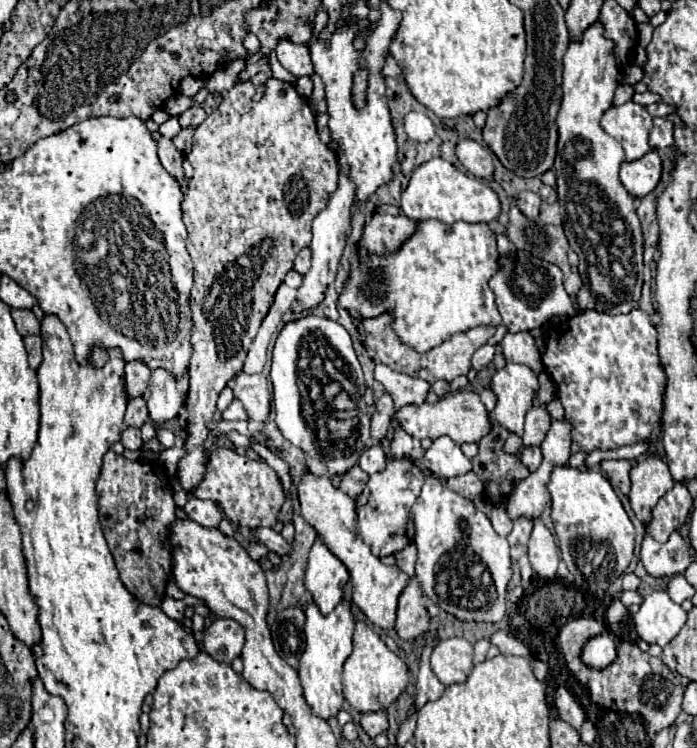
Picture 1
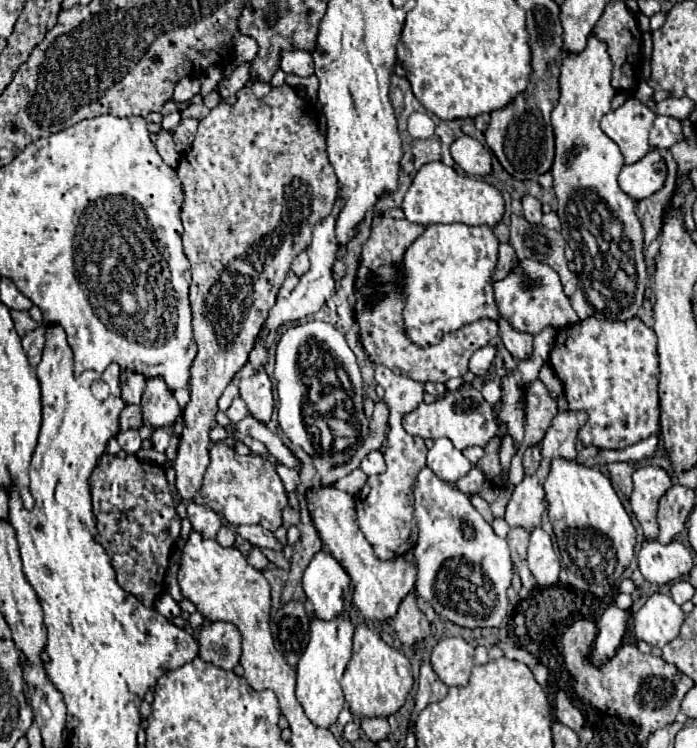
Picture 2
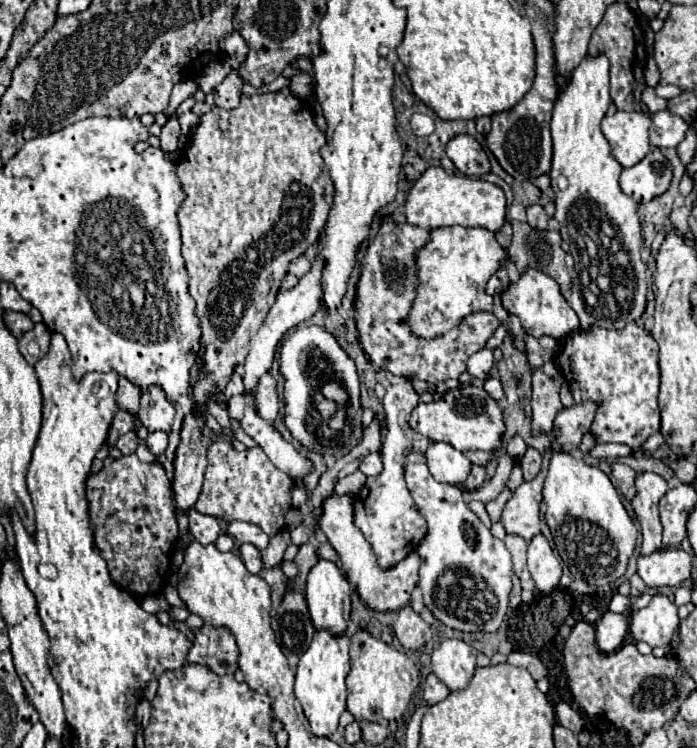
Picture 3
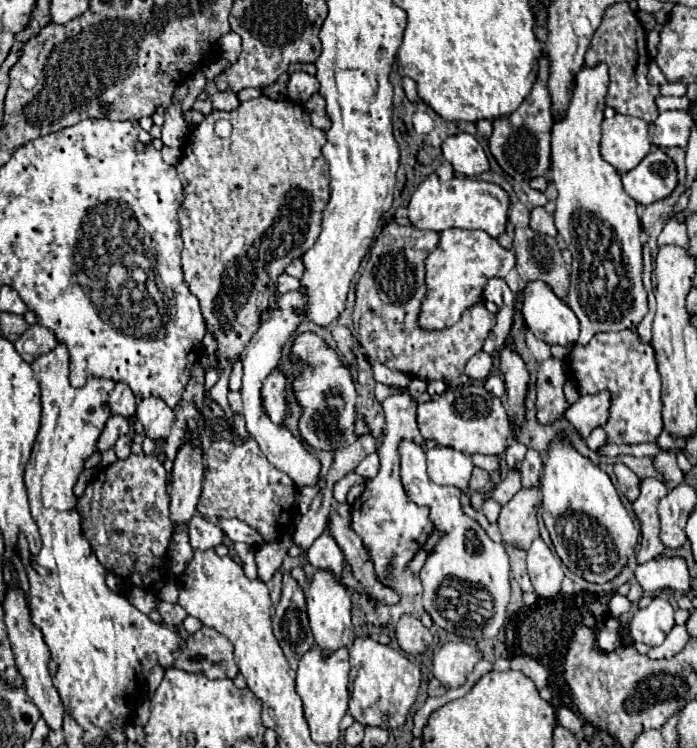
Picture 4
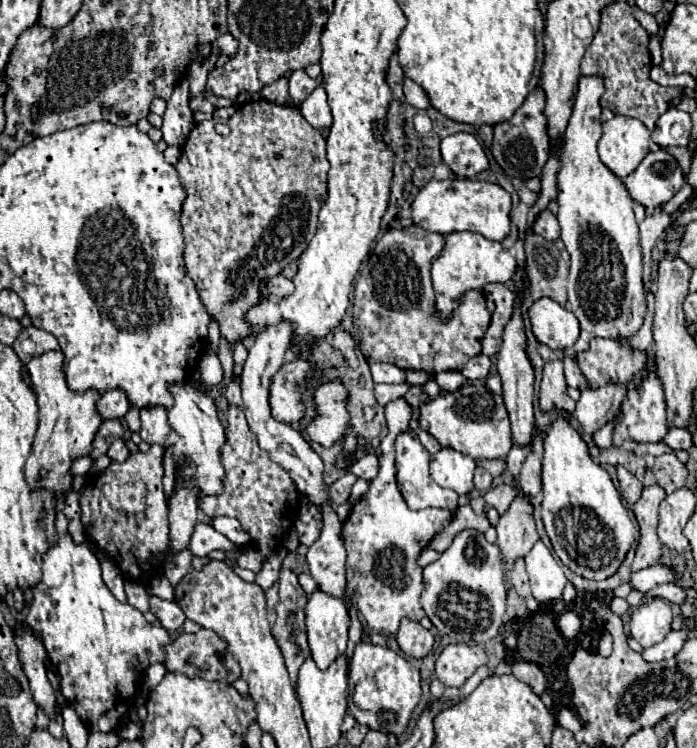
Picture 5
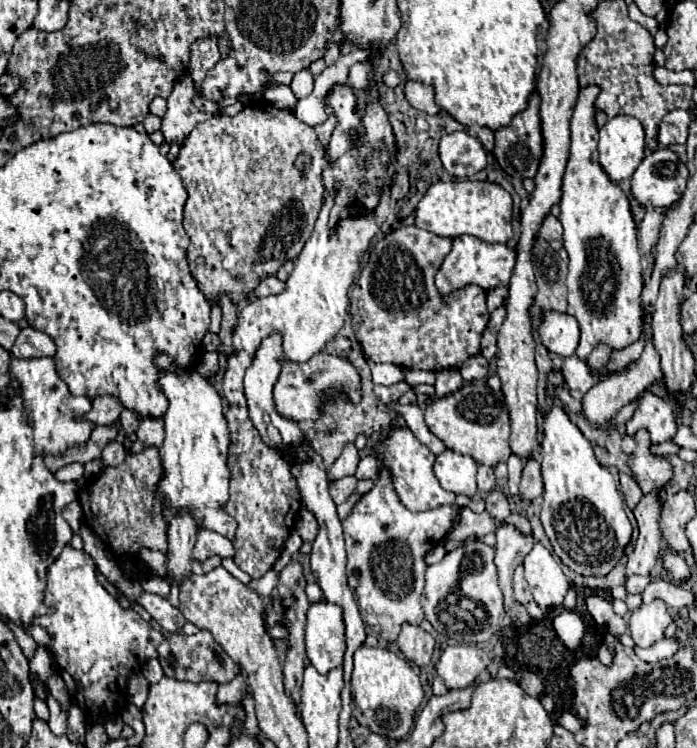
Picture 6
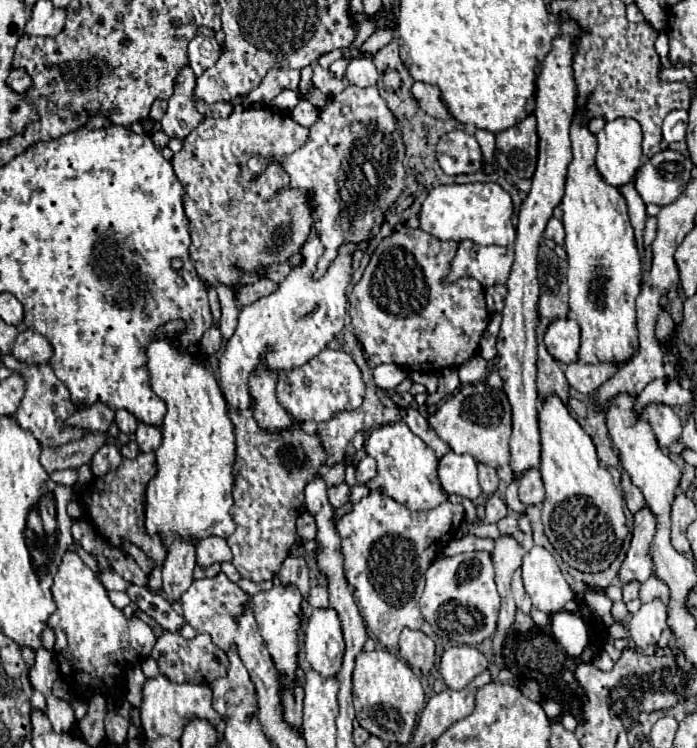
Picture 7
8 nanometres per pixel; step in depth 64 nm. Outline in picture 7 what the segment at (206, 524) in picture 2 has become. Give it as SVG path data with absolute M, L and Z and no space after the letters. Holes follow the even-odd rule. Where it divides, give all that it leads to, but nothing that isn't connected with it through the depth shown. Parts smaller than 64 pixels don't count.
M208 536L206 540L200 540L196 544L196 564L200 566L210 566L214 562L230 562L232 552L230 546L224 538L218 536Z

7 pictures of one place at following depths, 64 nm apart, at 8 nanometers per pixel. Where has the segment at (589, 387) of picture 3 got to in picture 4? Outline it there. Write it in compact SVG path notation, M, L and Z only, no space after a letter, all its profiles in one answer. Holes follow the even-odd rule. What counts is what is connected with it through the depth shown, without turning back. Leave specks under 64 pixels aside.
M636 330L598 332L598 336L594 336L586 346L574 344L564 364L580 396L602 390L612 394L608 410L610 416L602 426L610 444L644 444L656 440L662 432L660 376L656 370L652 344L642 342Z

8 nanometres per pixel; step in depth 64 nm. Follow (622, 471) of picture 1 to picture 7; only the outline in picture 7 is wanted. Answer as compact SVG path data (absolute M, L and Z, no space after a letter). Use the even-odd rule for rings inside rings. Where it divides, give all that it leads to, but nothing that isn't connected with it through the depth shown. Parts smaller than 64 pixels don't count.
M626 472L622 474L622 492L624 492L626 506L628 506L628 510L630 510L632 514L638 512L638 510L644 506L644 496L642 496L640 488L632 484L632 480L630 480L630 476L628 476Z

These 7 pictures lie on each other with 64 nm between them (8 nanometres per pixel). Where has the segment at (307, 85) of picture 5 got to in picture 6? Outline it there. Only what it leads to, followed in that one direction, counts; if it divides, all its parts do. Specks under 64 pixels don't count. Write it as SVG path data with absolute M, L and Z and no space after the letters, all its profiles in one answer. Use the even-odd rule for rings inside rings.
M310 70L296 72L292 82L290 82L290 88L292 88L296 98L306 98L312 92L312 88L314 88L314 78L312 78Z

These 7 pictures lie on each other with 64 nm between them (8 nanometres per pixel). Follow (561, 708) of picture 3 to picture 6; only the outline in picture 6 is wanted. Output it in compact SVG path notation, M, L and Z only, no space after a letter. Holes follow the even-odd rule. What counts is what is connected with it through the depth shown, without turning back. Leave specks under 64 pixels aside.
M564 712L560 718L558 718L558 724L560 726L564 726L566 730L570 730L570 732L578 732L580 730L580 720L574 716L574 714L570 714L570 712Z

